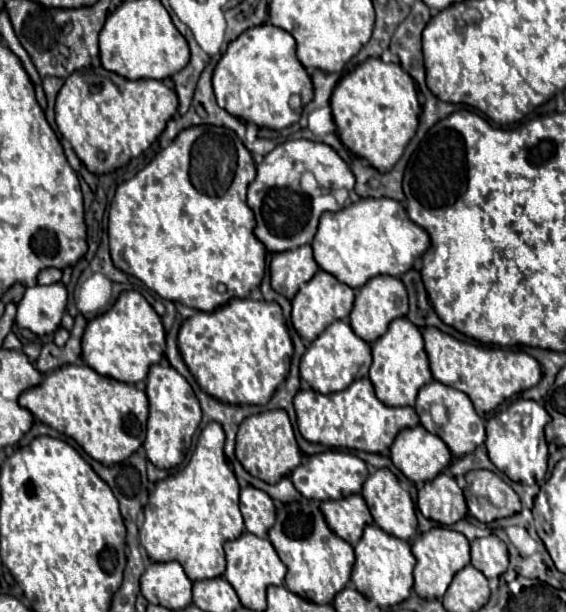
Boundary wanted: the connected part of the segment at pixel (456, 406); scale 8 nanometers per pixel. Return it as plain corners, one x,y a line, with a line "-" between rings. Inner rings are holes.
432,380
430,384
426,384
426,386
420,390
414,408
416,408
418,416
420,416
420,424
422,424
428,432
434,432
436,436
440,436
440,438
444,440
444,444
450,448
450,452
456,454
456,456
470,454
474,448
478,448
478,446
484,444
484,440
486,440
484,420
476,414
476,410
474,410
474,406
472,406
470,398
468,398
464,392
460,392
460,390
454,390
454,388
450,388
450,386
444,386
444,384
440,384
440,382
-
432,404
444,404
444,406
446,406
446,410
448,410
448,422
446,422
444,426
438,426
438,424
432,422
432,418
430,418
430,406
432,406

